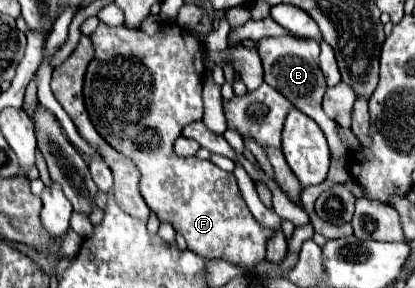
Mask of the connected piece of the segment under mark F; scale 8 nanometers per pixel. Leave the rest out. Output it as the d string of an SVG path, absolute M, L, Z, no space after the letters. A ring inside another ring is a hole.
M99 23L99 27L95 29L95 33L91 35L91 41L93 41L93 47L95 47L95 55L87 67L87 73L85 73L85 85L83 85L83 97L85 97L85 107L87 107L87 113L95 125L95 129L99 131L99 135L103 135L103 139L115 147L119 153L127 155L129 159L135 161L135 165L139 167L141 171L141 191L143 191L143 199L145 203L149 205L151 211L157 213L159 221L169 221L187 241L187 247L199 255L209 255L211 259L227 259L231 263L237 263L237 265L243 265L243 267L249 267L257 261L263 261L265 259L265 243L267 239L273 235L271 229L265 229L261 227L255 217L251 215L251 211L247 209L241 193L239 193L239 187L237 187L237 181L233 177L233 173L227 173L227 171L221 171L217 165L213 165L211 161L199 161L197 157L177 157L173 153L173 143L175 139L181 135L181 129L189 123L195 123L195 121L201 121L203 117L203 99L201 99L201 91L203 91L203 73L205 73L205 45L201 43L199 37L193 37L191 31L179 27L177 23L165 23L165 29L161 27L155 35L147 35L145 31L141 29L127 29L127 27L111 27L107 23Z

